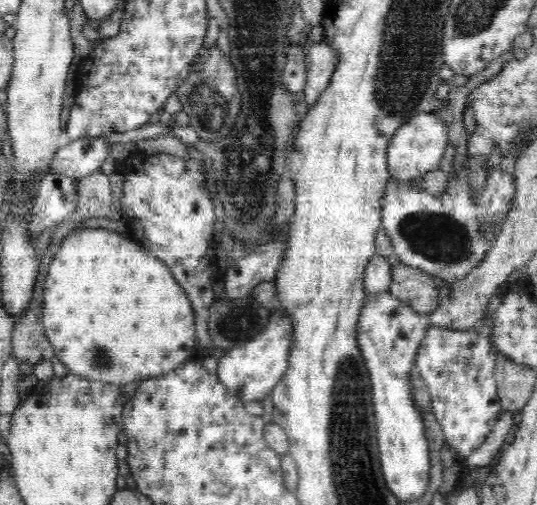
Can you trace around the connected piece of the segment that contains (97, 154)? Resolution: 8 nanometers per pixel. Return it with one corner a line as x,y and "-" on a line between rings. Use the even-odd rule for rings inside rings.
85,136
75,143
69,143
56,153
53,159
53,172
61,176
82,179
100,172
101,166
109,157
111,144
103,136

